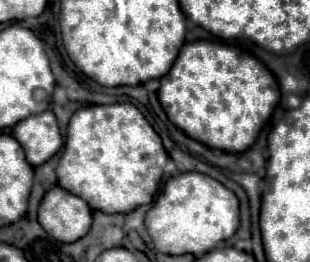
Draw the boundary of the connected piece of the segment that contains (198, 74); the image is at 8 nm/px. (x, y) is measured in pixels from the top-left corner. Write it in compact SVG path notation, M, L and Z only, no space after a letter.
M194 41L194 43L182 45L182 51L178 59L174 61L174 67L168 71L168 75L160 79L158 99L168 119L192 139L212 149L242 153L254 145L260 129L272 117L272 111L280 99L280 89L270 69L262 61L258 61L254 55L226 43Z

